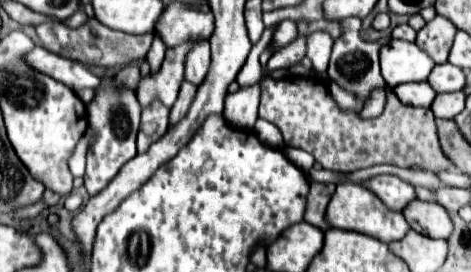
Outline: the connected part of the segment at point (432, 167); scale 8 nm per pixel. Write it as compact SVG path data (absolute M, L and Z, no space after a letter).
M268 77L268 81L264 81L260 117L274 123L282 131L288 147L298 147L312 153L324 169L336 173L350 173L380 163L432 173L454 169L454 163L444 155L438 143L432 111L404 105L394 91L386 93L386 107L380 117L362 119L358 111L340 109L326 83L318 77Z

